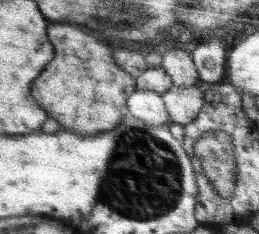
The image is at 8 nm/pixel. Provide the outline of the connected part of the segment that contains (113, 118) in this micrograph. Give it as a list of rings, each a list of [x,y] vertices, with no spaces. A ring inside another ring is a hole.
[[[69,24],[49,26],[49,40],[55,46],[55,58],[49,62],[45,72],[41,72],[39,78],[35,78],[31,86],[33,98],[39,102],[43,110],[46,110],[48,118],[55,118],[62,129],[68,128],[79,134],[96,134],[101,130],[113,130],[128,113],[126,100],[136,90],[135,77],[121,70],[121,67],[117,68],[107,44],[85,34],[79,26],[69,26]]]

